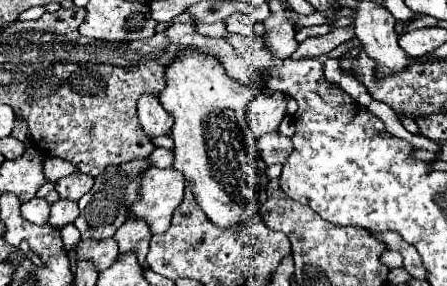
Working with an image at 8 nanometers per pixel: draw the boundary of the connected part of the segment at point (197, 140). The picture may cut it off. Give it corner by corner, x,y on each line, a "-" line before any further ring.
182,52
182,56
166,70
166,88
160,92
162,106
174,116
172,138
174,138
174,154
176,162
174,168
180,170
188,182
192,182
192,192
196,202
202,206
206,216
220,228
236,230
244,226
246,220
260,212
262,204
266,202
266,184
270,182
266,176
266,164
258,158
256,140
248,132
246,124
246,110
250,100
256,92
250,86
244,86
232,80
220,62
214,56
204,56
200,52

